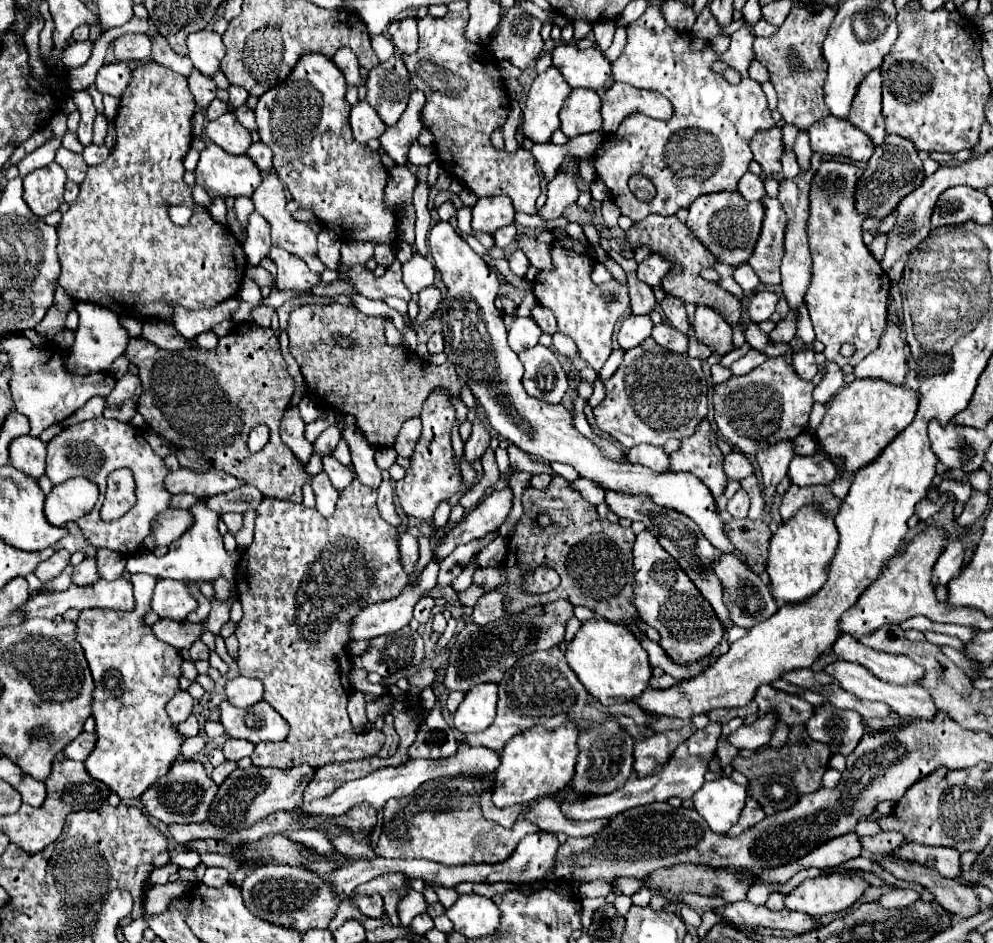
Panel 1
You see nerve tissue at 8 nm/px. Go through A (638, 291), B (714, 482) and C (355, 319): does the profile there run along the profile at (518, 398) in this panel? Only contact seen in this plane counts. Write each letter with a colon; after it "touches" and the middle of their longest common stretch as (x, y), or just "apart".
A: apart
B: touches (697, 479)
C: touches (455, 370)

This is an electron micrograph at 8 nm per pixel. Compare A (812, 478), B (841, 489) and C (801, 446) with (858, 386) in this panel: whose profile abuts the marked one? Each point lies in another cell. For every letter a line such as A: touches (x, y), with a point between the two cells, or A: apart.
A: touches (825, 454)
B: touches (846, 472)
C: touches (815, 441)

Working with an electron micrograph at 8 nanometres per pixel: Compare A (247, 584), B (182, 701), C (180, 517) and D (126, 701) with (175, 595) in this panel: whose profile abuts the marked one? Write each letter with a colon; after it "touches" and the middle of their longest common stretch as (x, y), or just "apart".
A: apart
B: apart
C: apart
D: touches (152, 594)

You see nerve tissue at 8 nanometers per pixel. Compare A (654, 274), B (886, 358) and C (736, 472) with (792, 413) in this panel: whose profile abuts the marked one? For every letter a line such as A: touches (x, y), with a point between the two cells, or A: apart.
A: apart
B: apart
C: touches (740, 451)

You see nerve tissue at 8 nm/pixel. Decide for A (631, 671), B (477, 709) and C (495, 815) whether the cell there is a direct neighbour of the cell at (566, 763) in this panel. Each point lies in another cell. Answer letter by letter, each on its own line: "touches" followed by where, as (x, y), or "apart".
A: apart
B: apart
C: touches (501, 807)

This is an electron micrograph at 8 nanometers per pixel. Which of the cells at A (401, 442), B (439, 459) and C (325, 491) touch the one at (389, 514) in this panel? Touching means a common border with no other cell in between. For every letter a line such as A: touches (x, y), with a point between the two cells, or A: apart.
A: apart
B: touches (394, 489)
C: apart

